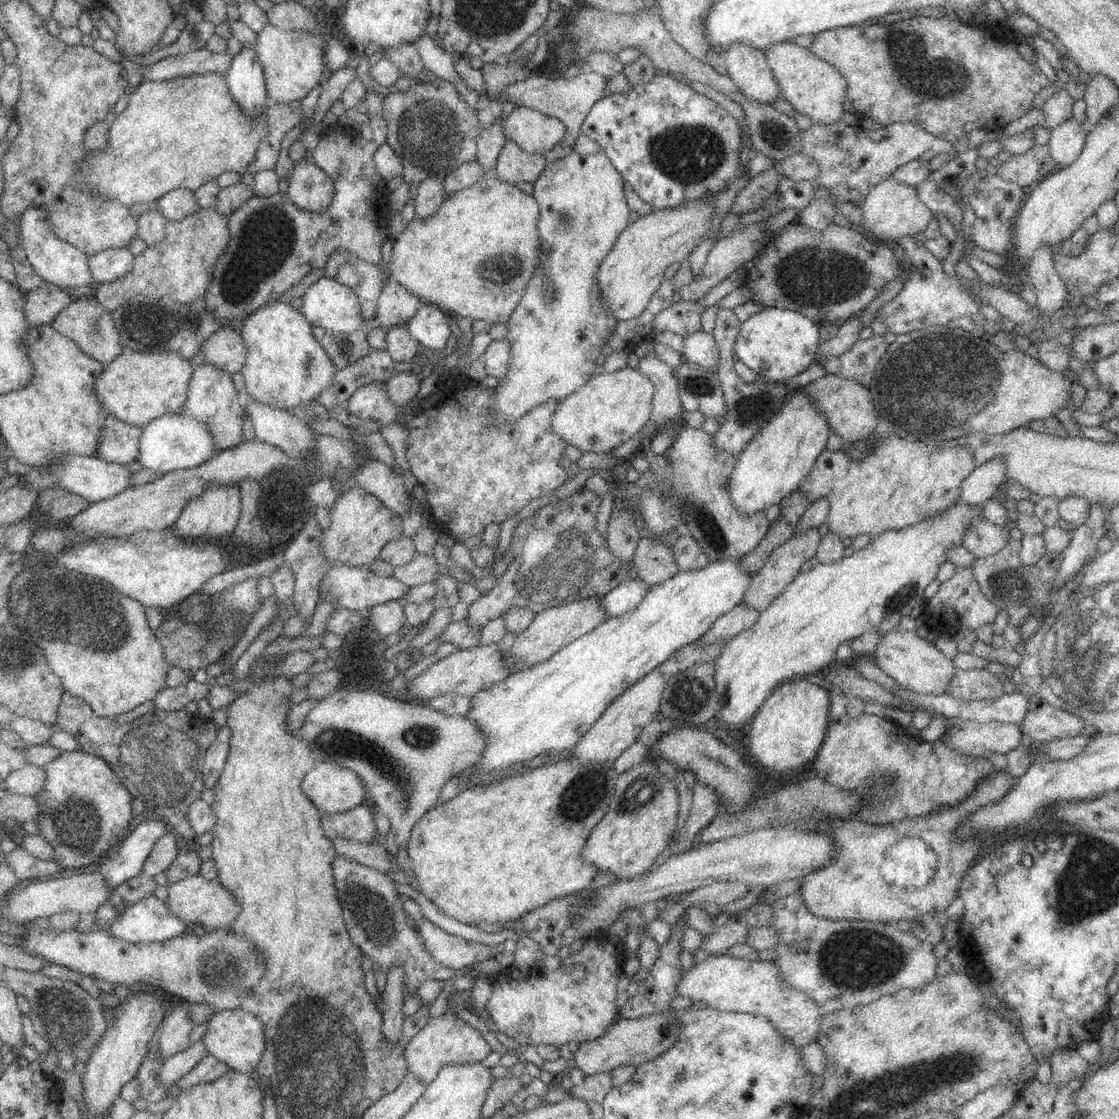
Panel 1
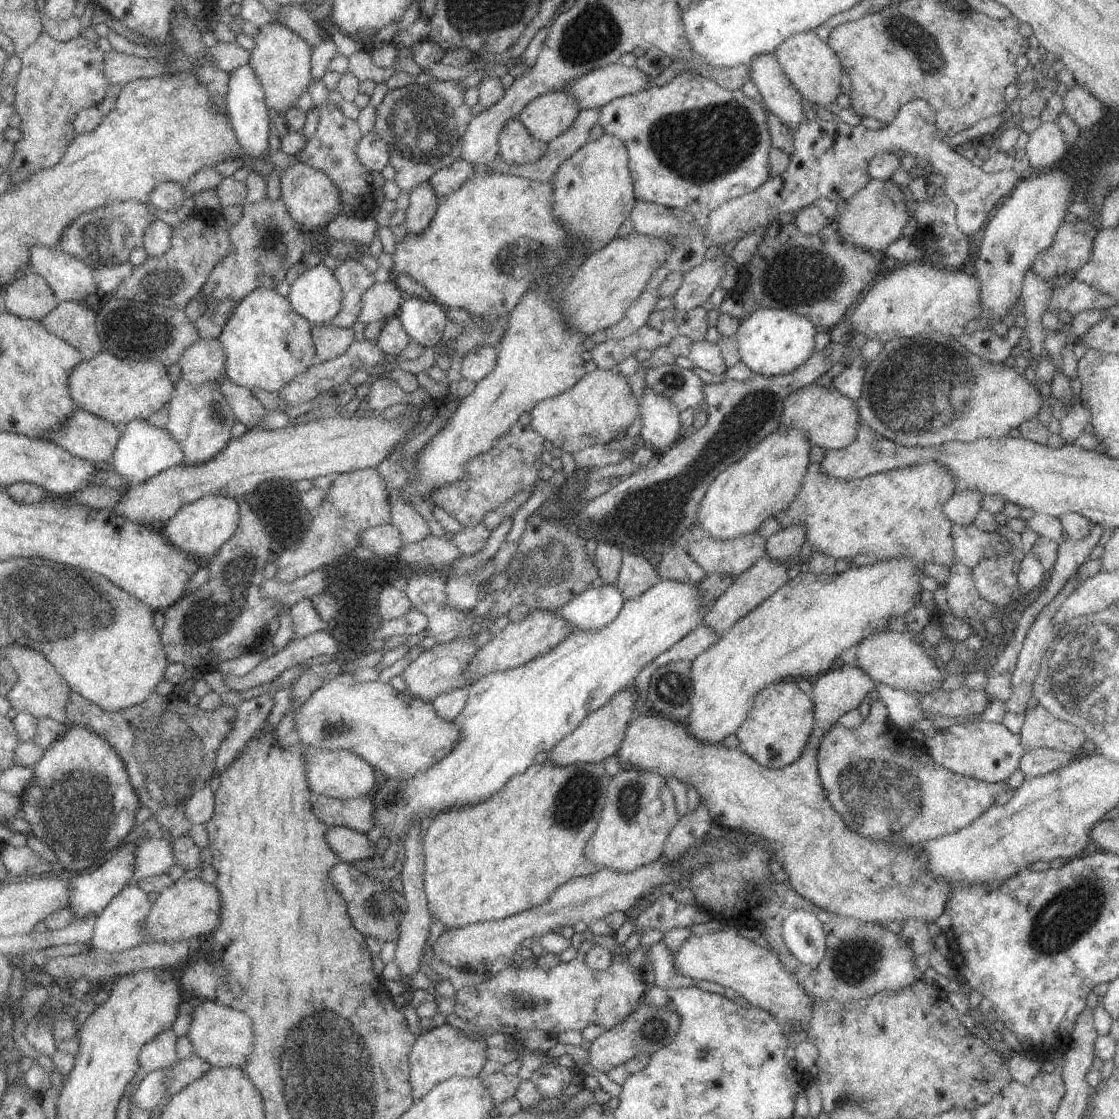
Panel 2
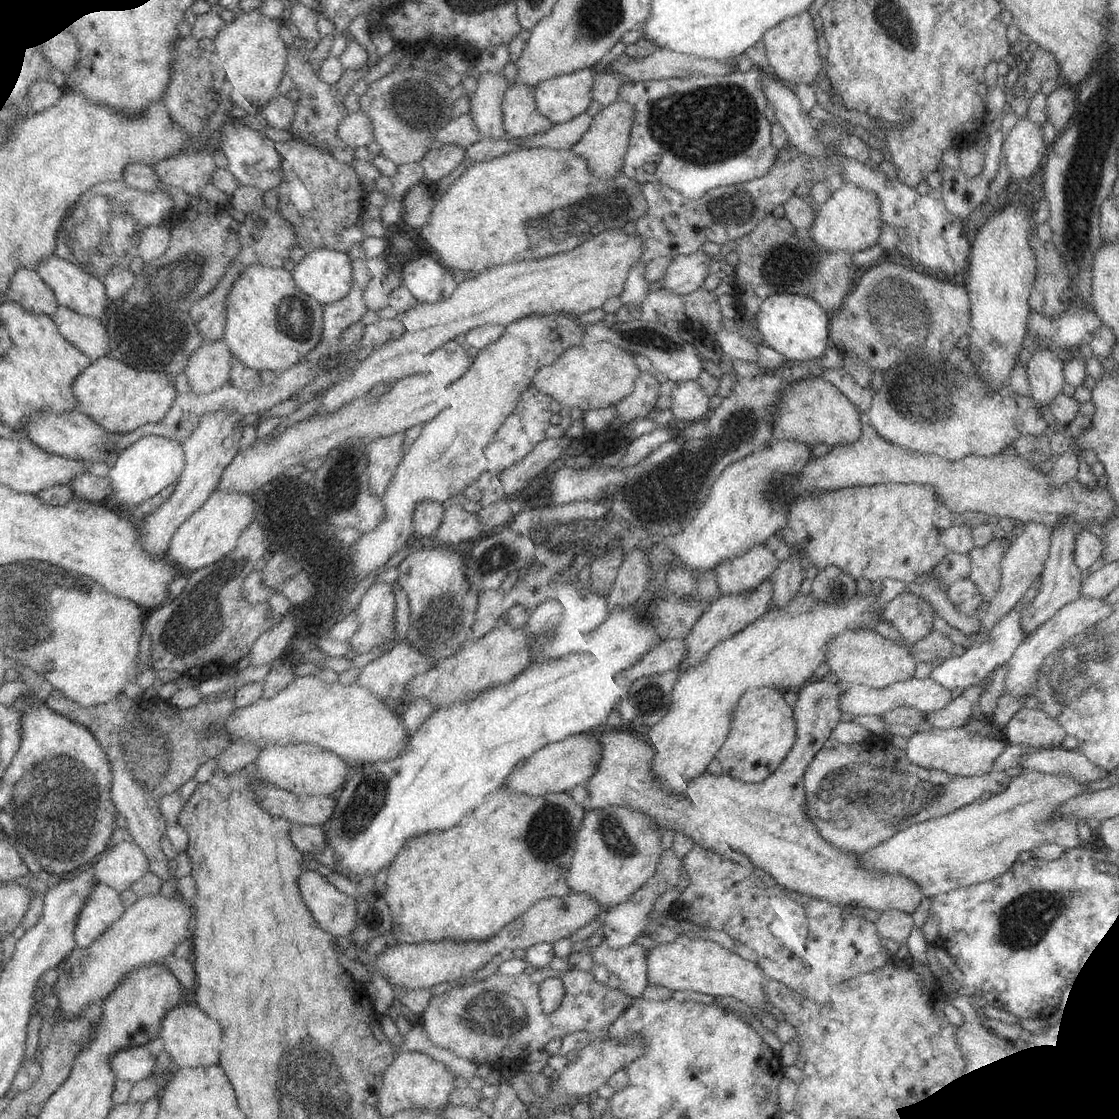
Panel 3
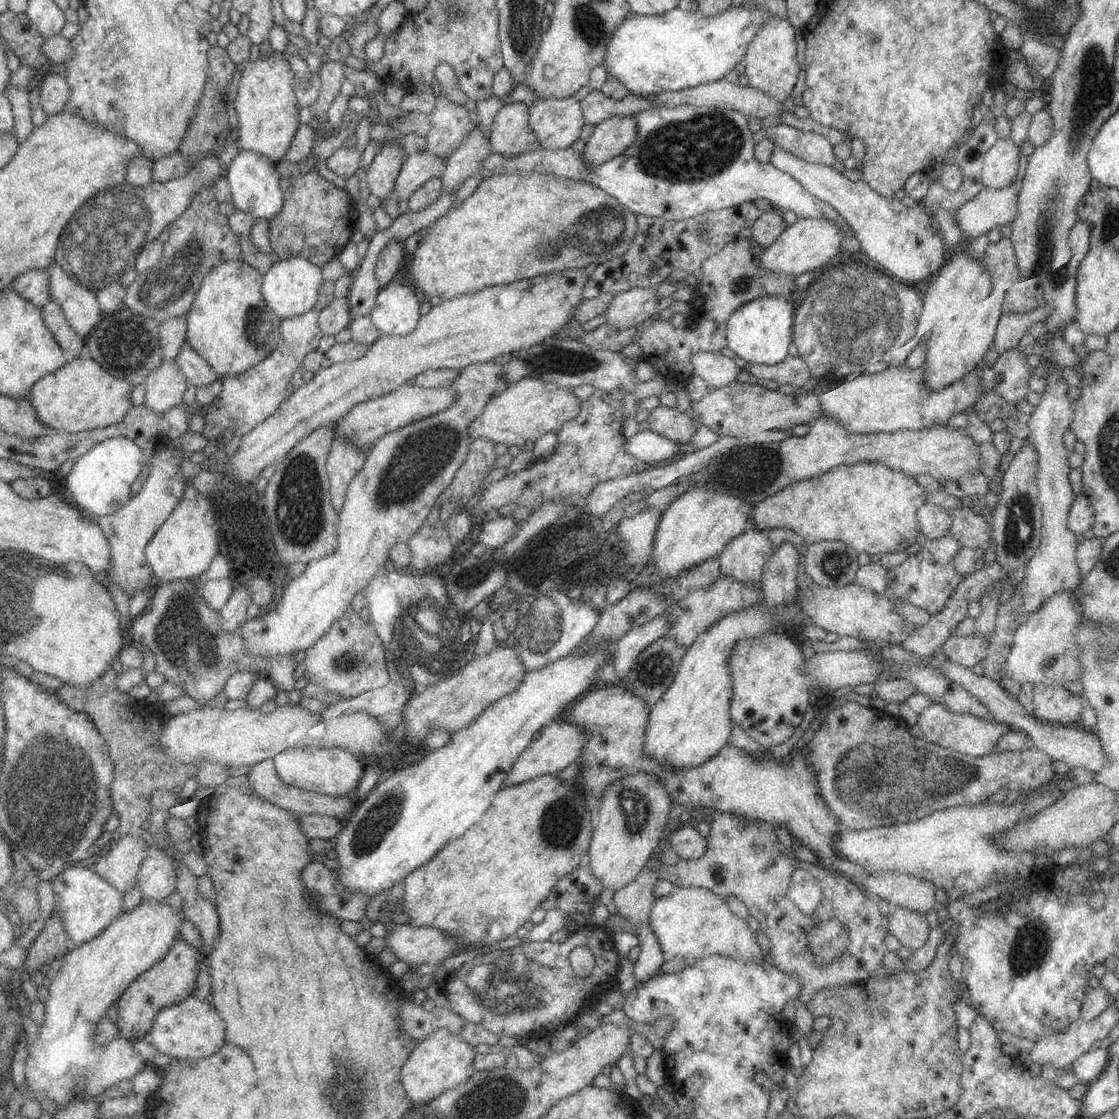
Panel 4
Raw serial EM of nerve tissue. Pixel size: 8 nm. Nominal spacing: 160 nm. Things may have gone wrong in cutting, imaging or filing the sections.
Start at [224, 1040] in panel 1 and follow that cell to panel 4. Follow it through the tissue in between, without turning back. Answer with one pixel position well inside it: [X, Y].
[191, 1031]

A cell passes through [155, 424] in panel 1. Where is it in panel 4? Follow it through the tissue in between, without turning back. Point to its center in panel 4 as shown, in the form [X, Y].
[101, 483]

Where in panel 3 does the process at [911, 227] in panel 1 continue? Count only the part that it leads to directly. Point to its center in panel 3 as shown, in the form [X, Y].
[854, 218]

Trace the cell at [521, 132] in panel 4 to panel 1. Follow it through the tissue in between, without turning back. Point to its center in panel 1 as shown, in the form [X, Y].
[514, 167]

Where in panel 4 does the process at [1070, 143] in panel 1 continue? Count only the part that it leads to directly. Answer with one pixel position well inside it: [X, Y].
[1001, 166]

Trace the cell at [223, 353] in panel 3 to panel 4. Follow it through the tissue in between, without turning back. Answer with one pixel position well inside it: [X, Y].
[165, 389]

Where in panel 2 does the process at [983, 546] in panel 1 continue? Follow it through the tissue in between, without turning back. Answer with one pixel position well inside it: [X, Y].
[970, 545]

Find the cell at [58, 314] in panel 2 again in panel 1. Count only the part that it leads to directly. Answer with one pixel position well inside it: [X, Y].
[87, 321]

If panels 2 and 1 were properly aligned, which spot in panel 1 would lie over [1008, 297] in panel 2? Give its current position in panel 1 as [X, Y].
[1018, 295]

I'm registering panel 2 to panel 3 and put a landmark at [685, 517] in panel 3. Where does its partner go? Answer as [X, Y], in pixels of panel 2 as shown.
[672, 530]

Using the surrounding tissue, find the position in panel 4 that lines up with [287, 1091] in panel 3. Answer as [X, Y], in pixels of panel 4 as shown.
[311, 1074]

